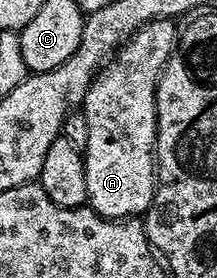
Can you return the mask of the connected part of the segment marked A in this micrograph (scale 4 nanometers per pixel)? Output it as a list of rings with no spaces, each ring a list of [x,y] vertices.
[[[174,20],[151,21],[142,25],[127,42],[119,46],[115,56],[100,68],[89,87],[81,112],[89,125],[89,139],[83,153],[87,205],[103,217],[135,219],[146,214],[155,194],[157,166],[155,163],[155,135],[159,132],[155,92],[165,63],[175,50],[177,25]]]

